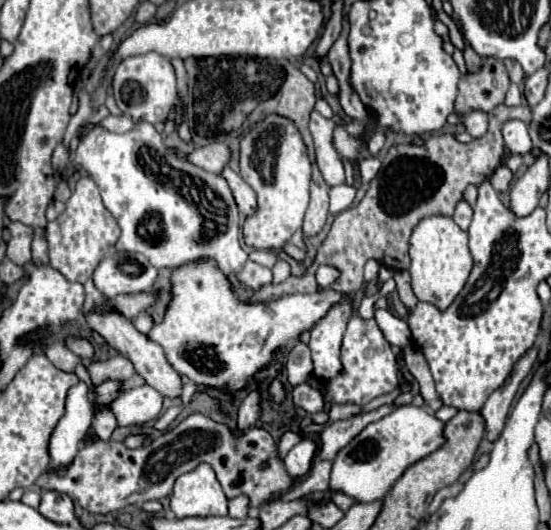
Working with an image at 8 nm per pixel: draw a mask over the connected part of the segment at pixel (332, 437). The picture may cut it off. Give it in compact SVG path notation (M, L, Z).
M384 404L376 410L370 412L362 412L354 418L348 420L340 420L340 422L332 422L328 424L322 434L320 434L320 448L318 448L318 458L322 460L332 460L336 456L336 452L340 448L344 448L344 444L348 444L356 434L362 432L362 428L370 422L376 422L380 418L384 418L386 414L390 414L396 408L396 404Z

